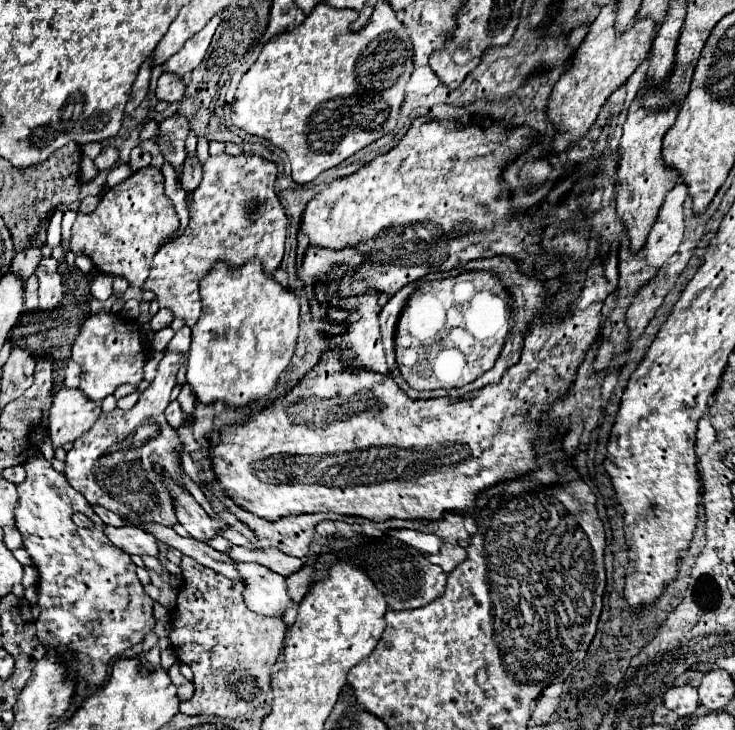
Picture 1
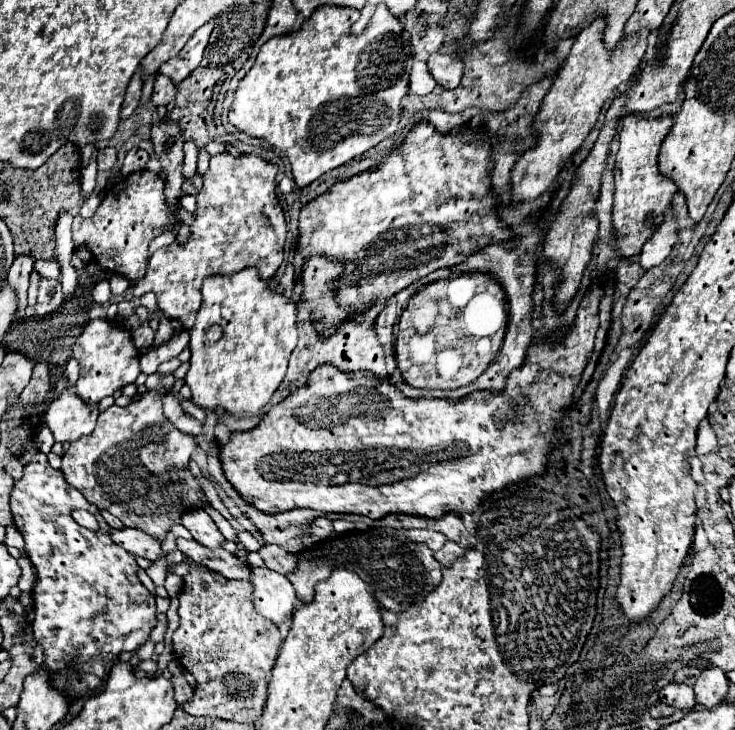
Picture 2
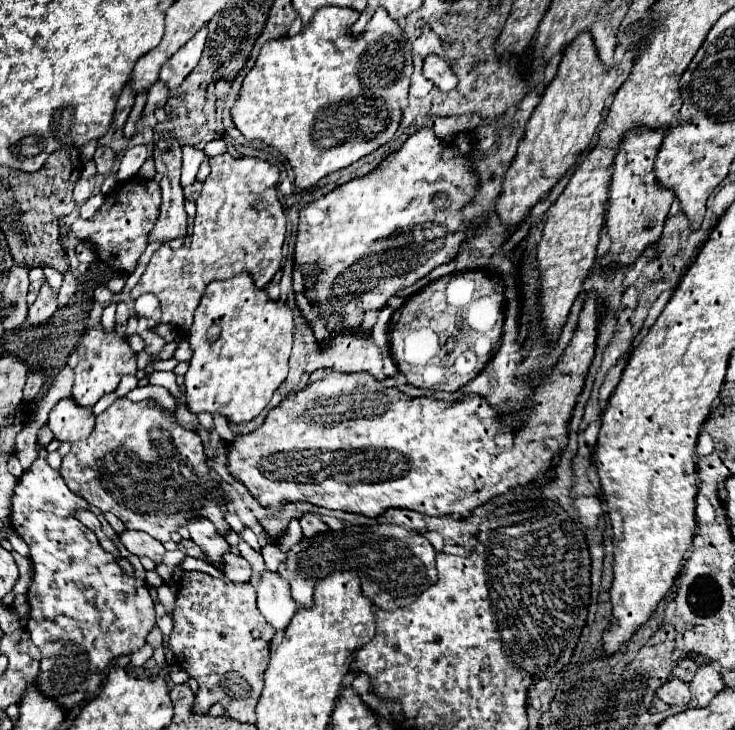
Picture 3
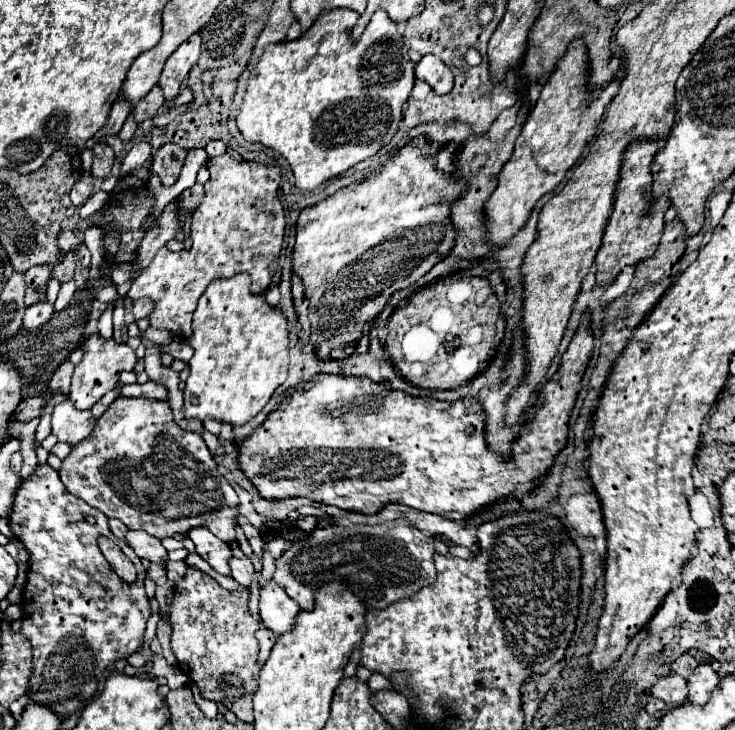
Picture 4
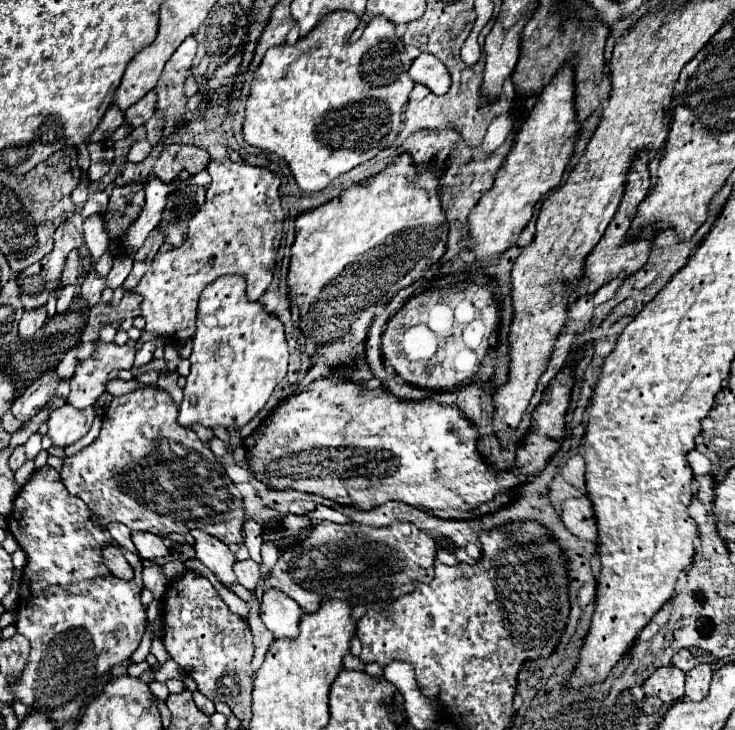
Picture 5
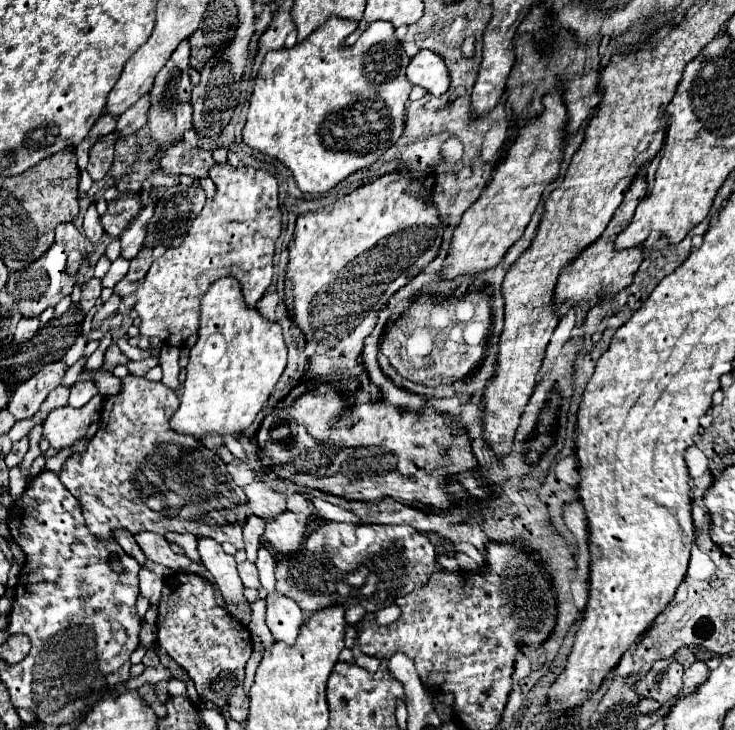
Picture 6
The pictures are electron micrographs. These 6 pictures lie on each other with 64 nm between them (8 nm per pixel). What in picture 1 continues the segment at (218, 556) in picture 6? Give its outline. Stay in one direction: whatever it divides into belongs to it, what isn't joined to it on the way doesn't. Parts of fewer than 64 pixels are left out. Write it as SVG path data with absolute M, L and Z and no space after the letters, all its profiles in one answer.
M170 486L174 506L176 506L176 518L178 522L188 530L188 534L200 542L208 542L214 536L218 536L218 530L214 528L212 518L202 510L202 506L180 486Z

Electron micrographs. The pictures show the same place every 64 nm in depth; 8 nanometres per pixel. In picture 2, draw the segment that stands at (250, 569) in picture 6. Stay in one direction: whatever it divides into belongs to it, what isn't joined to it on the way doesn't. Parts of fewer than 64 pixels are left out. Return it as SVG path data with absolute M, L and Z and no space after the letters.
M178 538L176 544L184 556L192 558L196 564L202 564L202 566L222 574L224 578L250 580L250 566L246 564L246 560L236 554L226 552L224 548L222 550L208 550L206 546L200 546L198 542L184 540L184 538Z

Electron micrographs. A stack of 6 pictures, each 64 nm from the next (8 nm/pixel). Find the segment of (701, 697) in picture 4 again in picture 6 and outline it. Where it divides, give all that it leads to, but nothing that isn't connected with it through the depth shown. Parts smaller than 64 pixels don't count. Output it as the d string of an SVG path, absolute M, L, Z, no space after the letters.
M698 660L692 666L688 666L684 670L684 686L680 690L680 696L688 696L690 692L694 692L706 678L708 678L708 666L704 662Z

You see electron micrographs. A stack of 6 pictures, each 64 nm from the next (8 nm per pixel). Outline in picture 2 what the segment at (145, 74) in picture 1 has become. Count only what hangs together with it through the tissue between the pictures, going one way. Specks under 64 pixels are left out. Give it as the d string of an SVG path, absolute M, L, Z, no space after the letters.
M136 72L126 88L126 96L124 96L124 102L122 102L122 110L120 110L120 116L122 120L126 120L138 106L138 100L140 100L140 90L142 90L142 76L140 72Z

